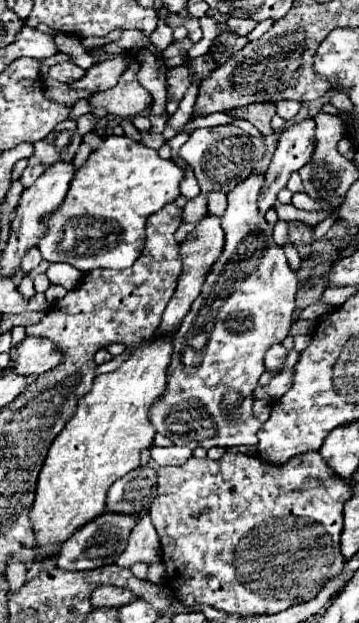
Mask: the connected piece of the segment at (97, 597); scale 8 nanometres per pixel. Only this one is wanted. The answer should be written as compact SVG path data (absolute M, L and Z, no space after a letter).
M98 587L94 593L92 593L92 607L120 607L122 603L128 603L136 599L130 591L122 589L122 587Z

